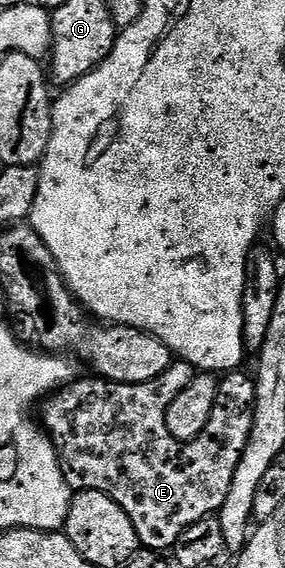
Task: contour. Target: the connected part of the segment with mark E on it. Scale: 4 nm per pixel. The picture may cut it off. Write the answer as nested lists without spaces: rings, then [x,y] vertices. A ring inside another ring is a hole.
[[[174,361],[170,365],[170,369],[166,369],[166,373],[162,373],[162,377],[158,377],[149,383],[110,383],[106,379],[99,377],[91,377],[92,379],[80,379],[59,388],[55,393],[47,396],[43,400],[44,419],[42,418],[42,426],[52,439],[52,443],[56,446],[56,452],[60,458],[62,465],[62,473],[66,477],[69,487],[73,492],[77,491],[98,491],[106,492],[109,497],[117,504],[127,516],[130,517],[131,523],[135,527],[136,536],[140,539],[143,547],[148,547],[152,551],[165,552],[171,550],[173,545],[177,543],[179,537],[188,530],[192,525],[201,522],[208,516],[217,514],[221,505],[226,501],[226,495],[230,491],[230,484],[234,479],[234,472],[238,467],[238,461],[241,460],[242,451],[246,447],[246,441],[249,440],[250,429],[253,427],[253,411],[254,401],[256,400],[255,380],[241,370],[227,372],[221,379],[218,389],[217,400],[214,403],[213,412],[210,420],[207,421],[206,427],[198,437],[191,440],[187,444],[180,444],[176,438],[170,433],[170,429],[166,425],[166,409],[170,405],[170,401],[174,401],[174,397],[178,397],[178,393],[182,393],[182,389],[186,389],[186,385],[190,385],[192,378],[198,374],[195,367],[183,361]]]

